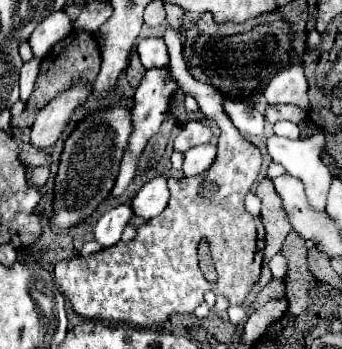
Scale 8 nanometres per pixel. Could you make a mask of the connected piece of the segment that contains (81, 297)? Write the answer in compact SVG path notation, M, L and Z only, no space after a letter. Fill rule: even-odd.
M168 23L166 31L164 31L164 41L168 45L172 73L176 75L178 83L182 85L182 91L192 93L200 105L200 111L208 119L216 121L222 131L220 139L218 139L218 157L216 157L216 163L202 175L168 179L168 187L170 187L168 207L164 209L164 213L150 219L148 223L144 223L138 229L136 239L126 243L128 251L120 251L120 243L116 243L108 249L90 253L86 257L74 257L70 261L56 263L56 269L54 269L56 283L60 285L66 299L72 303L74 311L86 319L106 319L106 321L122 321L132 327L150 327L150 325L164 323L174 313L192 313L202 303L202 297L206 291L214 291L216 295L228 297L230 305L242 305L242 301L246 299L246 295L250 293L250 289L254 287L254 283L260 275L262 251L264 251L264 227L262 227L260 217L250 215L244 207L244 197L260 173L260 165L262 165L260 149L256 145L252 145L250 141L246 141L246 137L242 137L240 131L230 121L226 121L220 95L210 85L196 81L188 73L186 63L182 59L182 39L180 39L178 27ZM202 237L206 237L210 241L212 259L214 259L214 265L218 271L216 283L208 283L200 271L196 251L198 251L198 243Z

